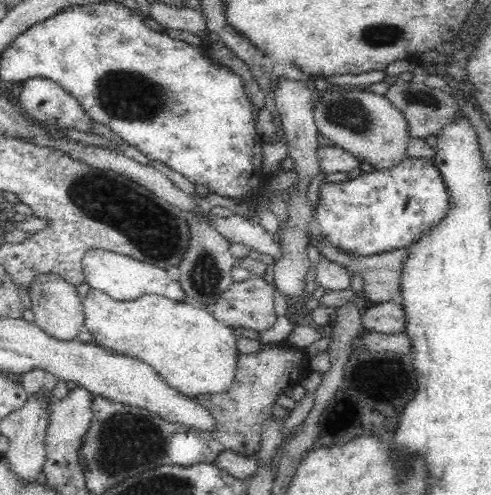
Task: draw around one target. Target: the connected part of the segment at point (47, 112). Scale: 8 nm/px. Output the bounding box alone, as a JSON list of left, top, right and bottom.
[19,77,93,132]

